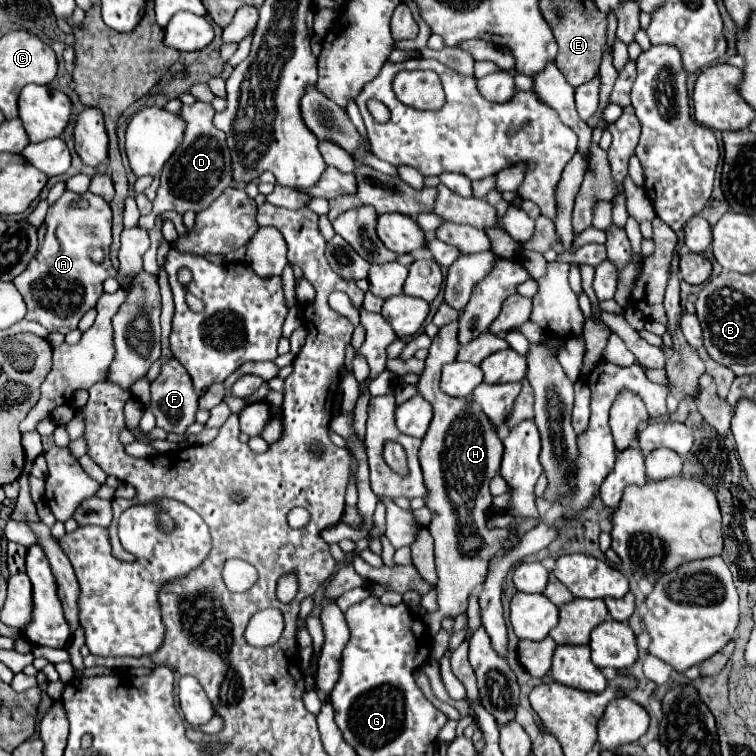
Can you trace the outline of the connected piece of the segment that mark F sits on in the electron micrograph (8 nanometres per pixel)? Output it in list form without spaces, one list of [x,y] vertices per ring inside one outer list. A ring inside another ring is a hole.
[[[169,358],[151,384],[151,404],[149,410],[157,418],[157,426],[165,432],[183,434],[189,424],[195,422],[197,412],[197,392],[189,384],[189,374],[177,360]]]

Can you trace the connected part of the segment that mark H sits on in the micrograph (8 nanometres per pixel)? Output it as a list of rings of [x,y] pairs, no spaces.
[[[453,320],[445,328],[439,328],[417,384],[419,394],[433,406],[433,420],[419,450],[419,462],[427,488],[427,496],[423,500],[433,512],[429,532],[435,540],[435,566],[439,576],[435,586],[439,612],[426,613],[423,618],[432,637],[440,630],[443,618],[467,612],[469,596],[485,580],[487,562],[495,556],[495,552],[505,548],[511,534],[509,528],[487,528],[487,514],[493,506],[489,482],[499,472],[503,444],[479,406],[471,412],[465,398],[447,396],[439,388],[441,366],[457,358],[457,324],[459,322]]]

